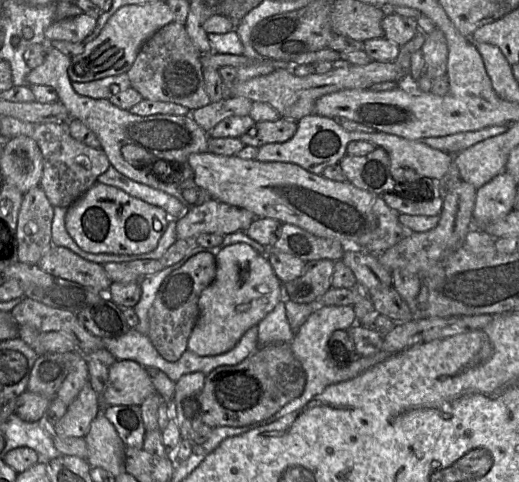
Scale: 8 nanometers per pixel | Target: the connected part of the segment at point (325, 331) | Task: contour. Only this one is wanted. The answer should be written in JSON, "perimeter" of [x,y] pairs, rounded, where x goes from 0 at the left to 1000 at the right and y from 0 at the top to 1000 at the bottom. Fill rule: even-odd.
{"perimeter":[[[622,635],[599,649],[592,664],[568,689],[557,714],[559,724],[578,749],[590,774],[586,811],[574,826],[547,840],[534,857],[520,865],[518,876],[582,846],[609,820],[620,815],[630,801],[684,784],[723,755],[740,749],[751,737],[751,732],[734,728],[719,739],[697,743],[667,766],[655,766],[644,759],[634,745],[632,732],[632,707],[636,697],[647,685],[669,687],[684,672],[688,672],[688,660],[678,635]]]}

